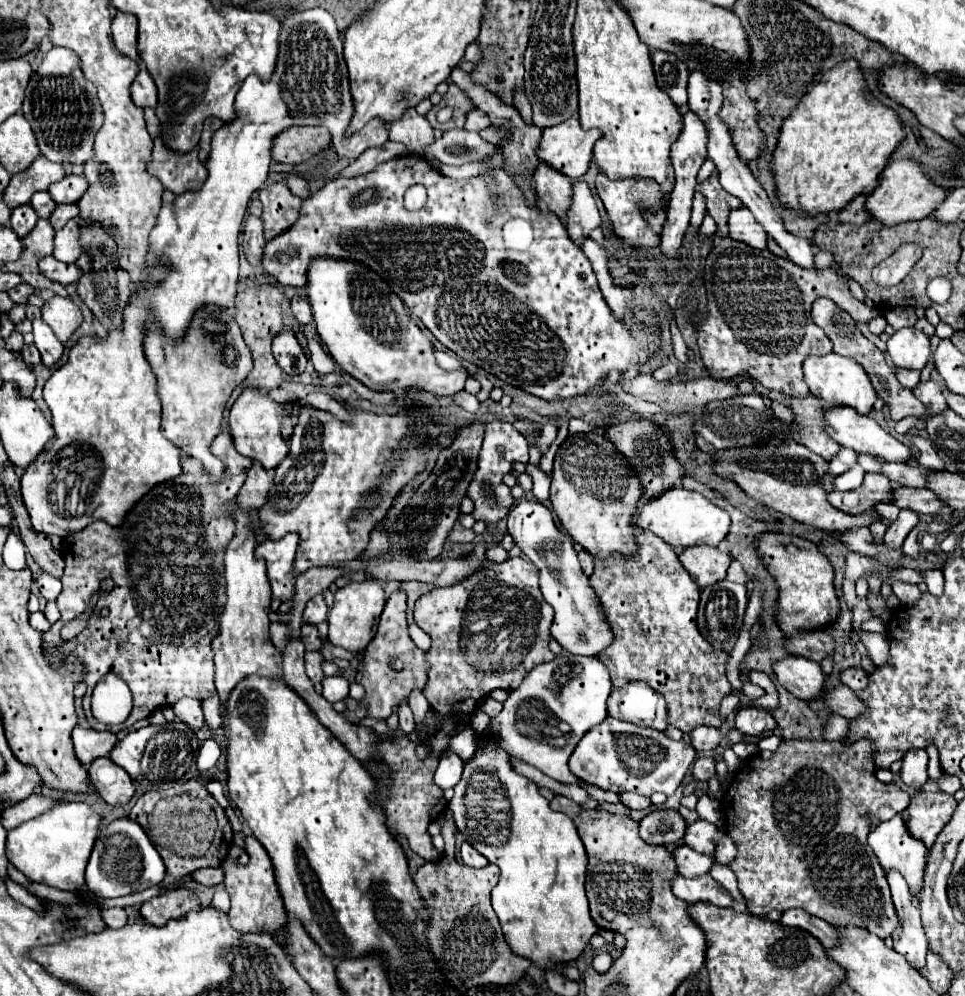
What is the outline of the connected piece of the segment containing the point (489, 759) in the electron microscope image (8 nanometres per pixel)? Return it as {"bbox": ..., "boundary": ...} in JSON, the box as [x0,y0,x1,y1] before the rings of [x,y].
{"bbox":[449,739,597,969],"boundary":[[[483,739],[475,755],[465,763],[463,777],[455,785],[455,795],[449,801],[449,809],[453,811],[455,825],[463,833],[465,841],[487,857],[489,863],[495,863],[501,869],[499,881],[491,891],[491,899],[511,949],[517,955],[527,955],[527,959],[537,963],[541,969],[577,959],[591,935],[597,933],[597,925],[589,915],[589,903],[585,897],[587,853],[575,831],[573,819],[565,813],[553,811],[549,801],[539,793],[539,785],[519,775],[513,769],[507,751],[489,739]]]}

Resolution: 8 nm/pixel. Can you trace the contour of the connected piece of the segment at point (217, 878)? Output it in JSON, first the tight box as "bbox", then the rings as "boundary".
{"bbox":[193,867,223,885],"boundary":[[[205,867],[193,873],[193,879],[203,885],[219,885],[223,881],[223,871],[219,867]]]}

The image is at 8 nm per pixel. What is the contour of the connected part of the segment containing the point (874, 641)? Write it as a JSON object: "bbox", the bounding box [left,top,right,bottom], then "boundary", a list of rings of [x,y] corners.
{"bbox":[861,633,889,665],"boundary":[[[861,633],[861,641],[869,651],[869,657],[875,665],[883,665],[889,661],[889,643],[881,633]]]}

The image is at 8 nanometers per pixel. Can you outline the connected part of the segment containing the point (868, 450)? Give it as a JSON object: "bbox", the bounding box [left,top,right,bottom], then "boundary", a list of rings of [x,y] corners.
{"bbox":[825,407,913,463],"boundary":[[[833,407],[831,411],[825,413],[825,423],[827,423],[827,433],[843,447],[849,447],[857,453],[865,453],[871,457],[881,457],[887,463],[909,463],[913,459],[913,451],[909,445],[901,443],[895,439],[889,431],[885,431],[873,417],[867,415],[857,415],[855,409],[851,407]]]}

